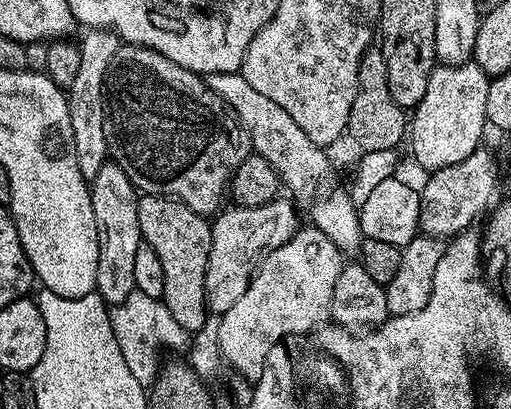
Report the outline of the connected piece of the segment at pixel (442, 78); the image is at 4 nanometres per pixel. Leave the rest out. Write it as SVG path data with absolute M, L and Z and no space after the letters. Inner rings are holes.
M474 61L455 65L437 65L432 69L432 76L426 85L426 97L411 112L410 143L412 139L412 155L431 173L446 165L454 165L464 161L470 153L481 150L480 138L484 135L484 127L489 126L486 113L486 97L490 77Z

